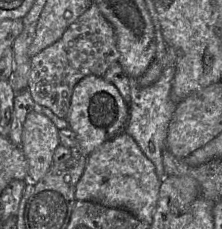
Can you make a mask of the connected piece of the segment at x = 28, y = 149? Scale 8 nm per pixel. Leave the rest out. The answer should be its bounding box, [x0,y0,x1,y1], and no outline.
[21,111,60,185]

